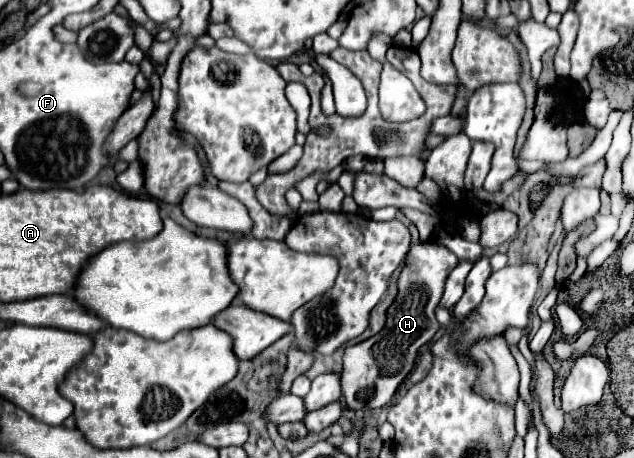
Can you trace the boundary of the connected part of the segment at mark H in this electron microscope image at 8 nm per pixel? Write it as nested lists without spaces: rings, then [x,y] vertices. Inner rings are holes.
[[[433,240],[411,244],[405,254],[405,266],[397,278],[397,296],[387,308],[387,320],[383,330],[359,344],[345,348],[341,388],[347,408],[367,410],[389,404],[403,378],[411,372],[419,348],[431,342],[431,338],[439,330],[435,308],[443,296],[449,272],[457,266],[455,260],[457,258],[449,248]],[[381,368],[391,368],[391,372]]]

